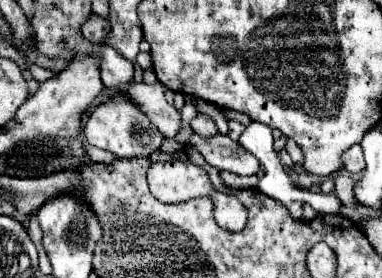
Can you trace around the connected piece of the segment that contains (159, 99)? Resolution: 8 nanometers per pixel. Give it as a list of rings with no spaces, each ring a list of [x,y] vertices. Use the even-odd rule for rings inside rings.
[[[132,82],[126,90],[126,94],[142,108],[144,114],[150,116],[152,124],[166,136],[176,140],[178,130],[182,128],[180,124],[180,112],[166,102],[164,98],[164,86],[160,82],[156,84],[142,84],[142,82]]]

